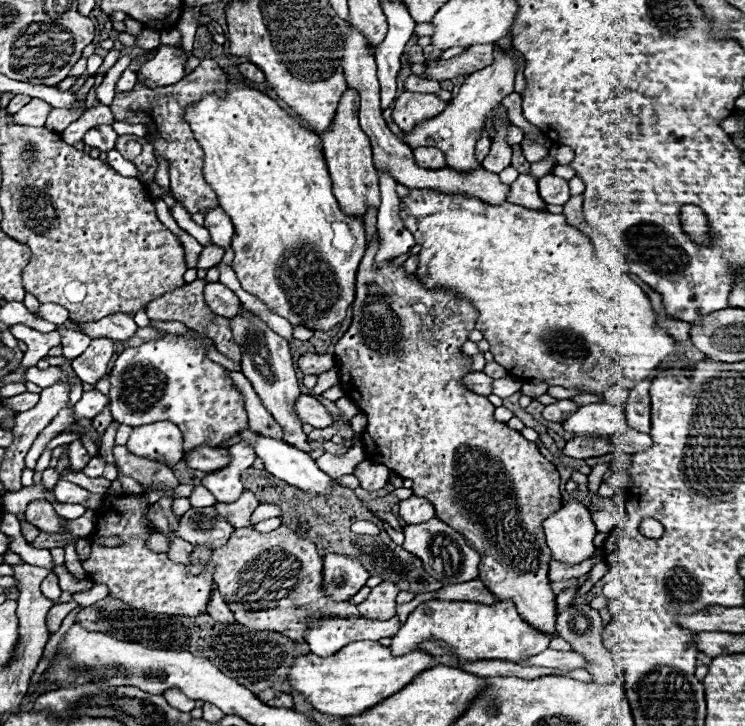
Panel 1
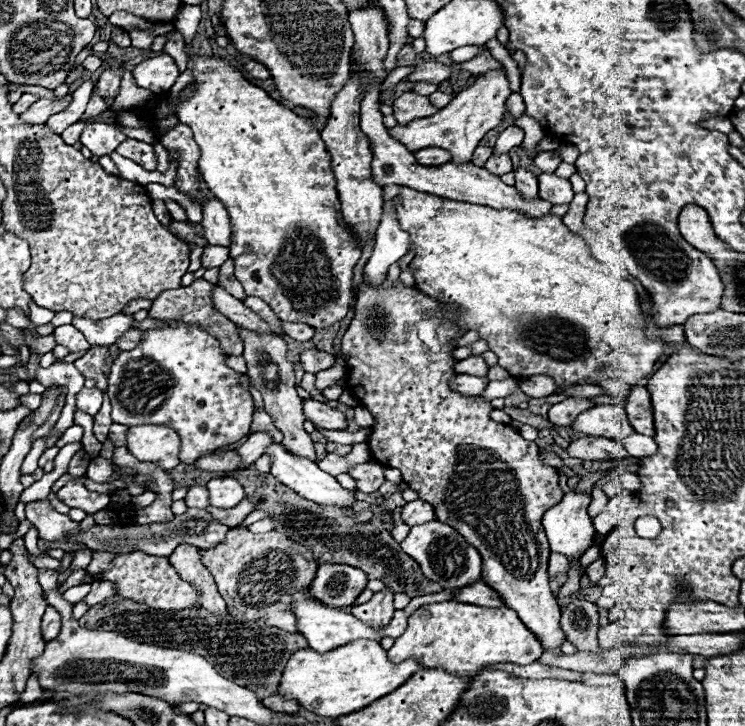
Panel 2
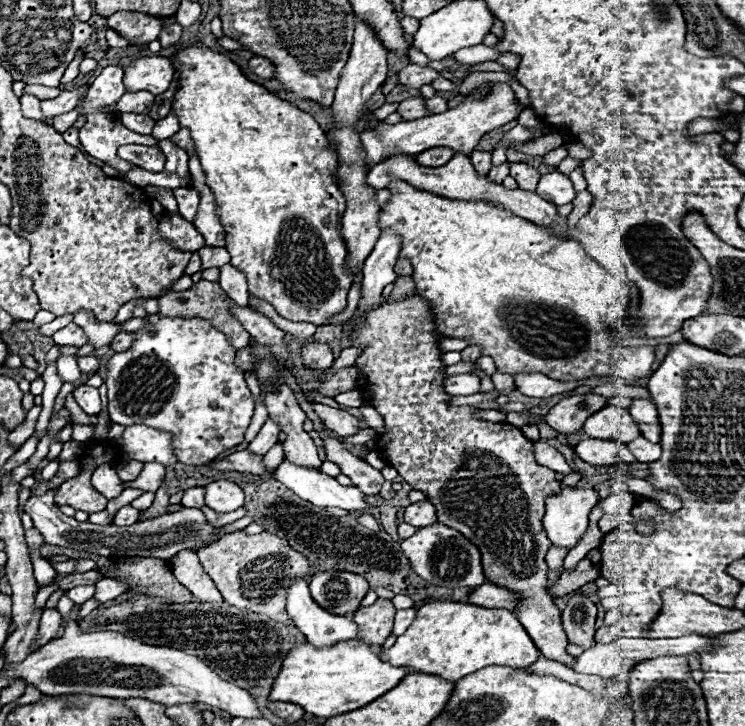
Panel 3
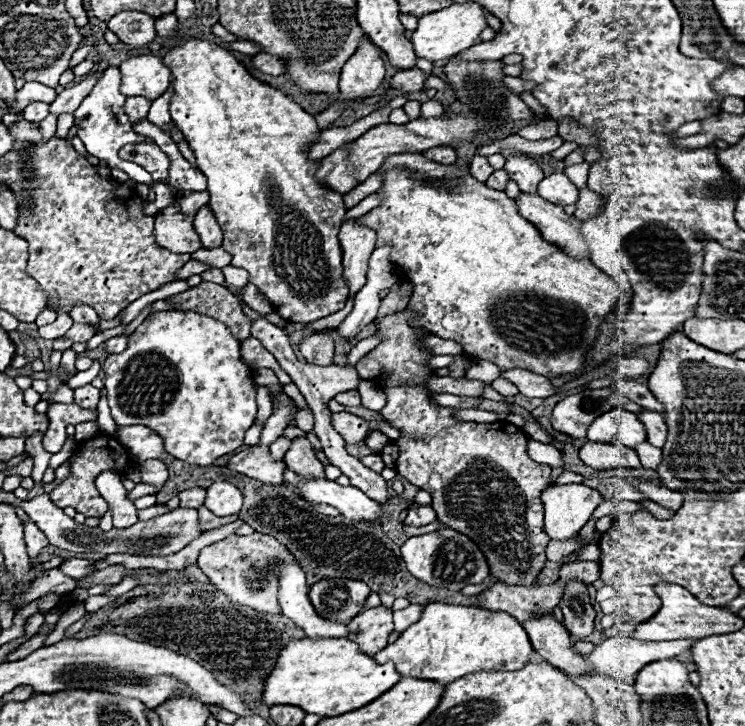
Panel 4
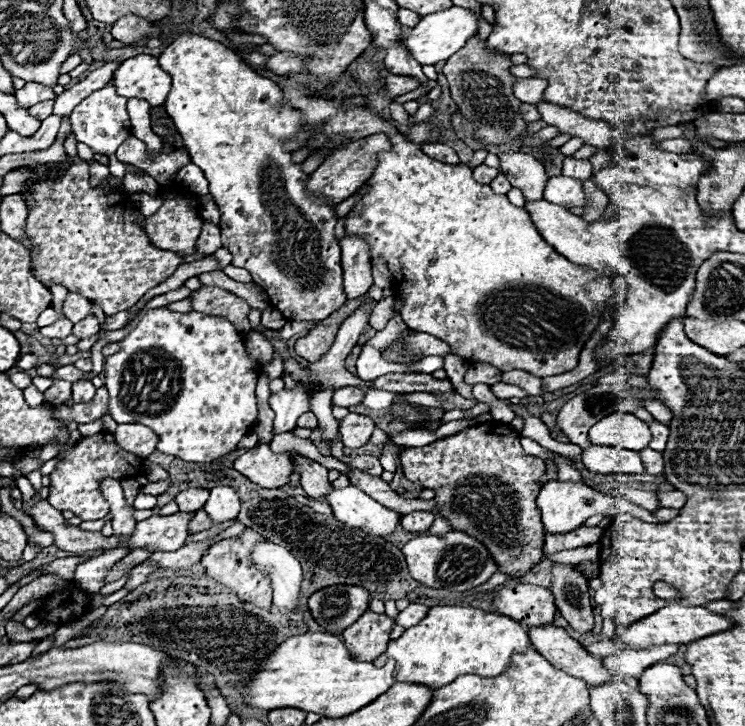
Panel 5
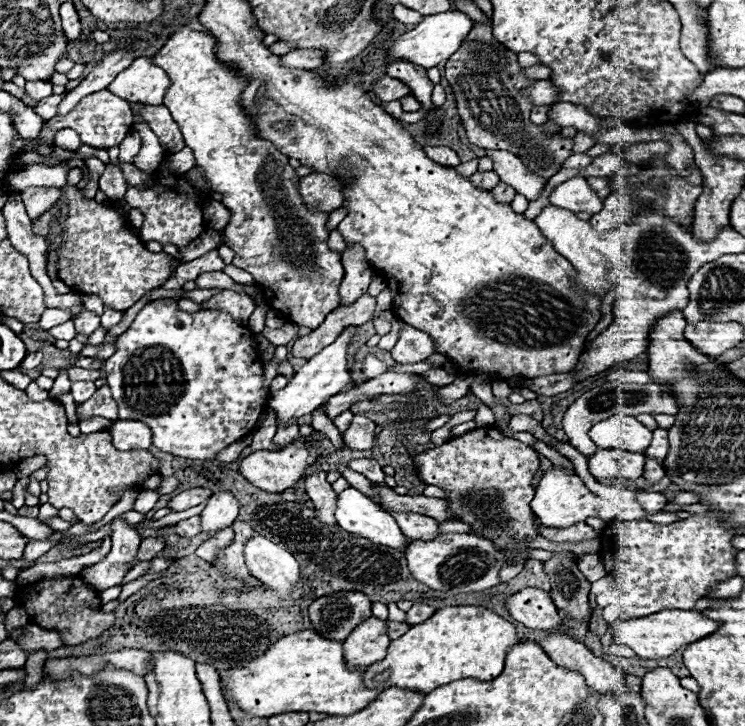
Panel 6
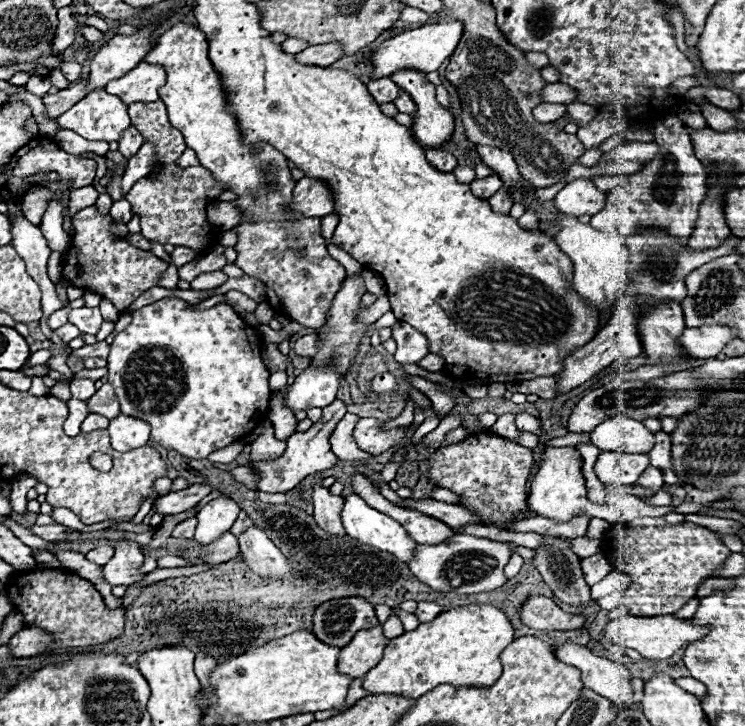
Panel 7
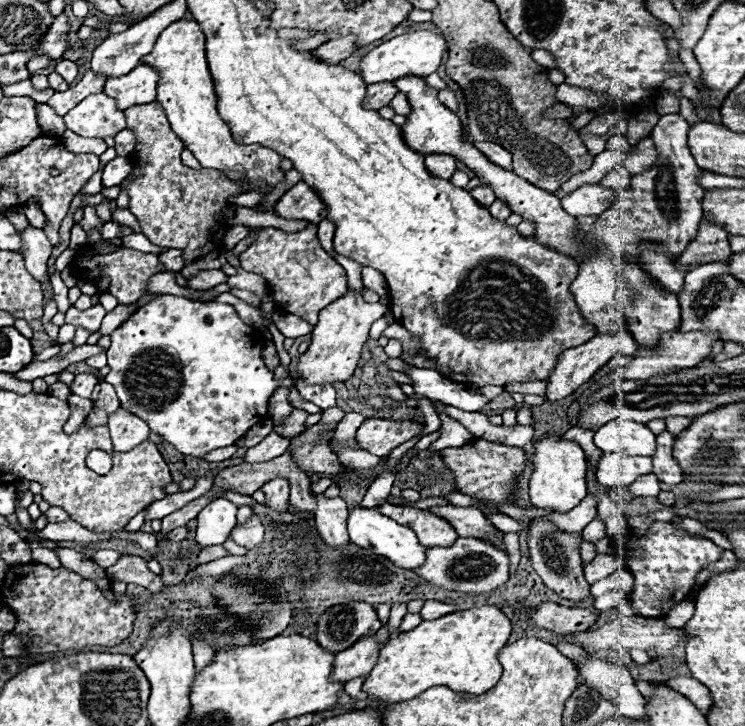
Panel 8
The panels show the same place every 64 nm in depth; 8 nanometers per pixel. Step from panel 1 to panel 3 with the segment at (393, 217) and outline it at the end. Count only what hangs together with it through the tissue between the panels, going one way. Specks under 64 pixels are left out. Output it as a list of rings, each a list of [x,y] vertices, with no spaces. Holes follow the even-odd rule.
[[[392,228],[382,230],[374,250],[370,252],[362,268],[362,276],[364,276],[362,278],[362,298],[354,314],[356,320],[364,316],[362,312],[366,312],[368,308],[374,308],[382,298],[384,286],[396,280],[394,264],[398,260],[400,250],[402,250],[402,236],[398,236]]]

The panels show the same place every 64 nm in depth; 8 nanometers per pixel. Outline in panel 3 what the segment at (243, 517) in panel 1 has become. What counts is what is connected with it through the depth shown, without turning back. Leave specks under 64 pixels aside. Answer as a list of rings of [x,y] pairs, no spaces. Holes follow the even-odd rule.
[[[244,506],[238,508],[236,512],[228,512],[228,514],[218,514],[218,512],[214,512],[212,508],[202,508],[202,512],[206,514],[208,522],[214,524],[214,526],[226,526],[226,524],[232,524],[232,522],[240,520],[242,516],[246,516],[246,508],[244,508]]]

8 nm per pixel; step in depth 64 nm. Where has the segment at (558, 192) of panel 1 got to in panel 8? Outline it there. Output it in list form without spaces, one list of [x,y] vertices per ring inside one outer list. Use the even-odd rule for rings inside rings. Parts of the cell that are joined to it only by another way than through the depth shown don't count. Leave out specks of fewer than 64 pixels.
[[[584,184],[574,192],[564,194],[560,198],[560,204],[570,216],[578,218],[578,216],[602,214],[606,208],[610,208],[612,200],[614,200],[614,190],[602,188],[598,184]]]

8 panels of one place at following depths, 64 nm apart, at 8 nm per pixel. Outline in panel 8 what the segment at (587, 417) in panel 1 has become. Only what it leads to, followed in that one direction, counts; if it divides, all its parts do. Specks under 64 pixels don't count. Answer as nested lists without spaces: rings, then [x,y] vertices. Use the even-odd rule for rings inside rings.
[[[616,418],[600,426],[594,434],[594,444],[604,452],[626,452],[630,456],[652,456],[656,448],[656,436],[646,428],[626,418]]]

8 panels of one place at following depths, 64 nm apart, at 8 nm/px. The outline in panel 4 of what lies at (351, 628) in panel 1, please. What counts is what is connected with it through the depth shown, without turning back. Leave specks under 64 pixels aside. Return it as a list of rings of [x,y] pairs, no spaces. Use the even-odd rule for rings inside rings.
[[[294,564],[284,566],[280,572],[278,600],[282,606],[282,614],[288,616],[294,624],[298,624],[306,632],[306,636],[314,640],[342,638],[348,632],[346,624],[322,618],[314,610],[312,602],[308,600],[308,586],[306,586],[304,572]],[[410,604],[408,608],[398,610],[396,612],[396,630],[402,634],[410,624],[418,622],[420,614],[422,614],[422,606],[418,606],[418,604]]]

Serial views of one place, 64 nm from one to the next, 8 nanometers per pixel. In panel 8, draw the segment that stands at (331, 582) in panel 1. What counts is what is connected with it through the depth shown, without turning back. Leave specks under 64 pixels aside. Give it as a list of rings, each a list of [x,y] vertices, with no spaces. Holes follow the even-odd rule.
[[[346,602],[328,608],[316,622],[316,640],[330,652],[350,648],[360,636],[380,630],[380,620],[374,606],[366,602]]]

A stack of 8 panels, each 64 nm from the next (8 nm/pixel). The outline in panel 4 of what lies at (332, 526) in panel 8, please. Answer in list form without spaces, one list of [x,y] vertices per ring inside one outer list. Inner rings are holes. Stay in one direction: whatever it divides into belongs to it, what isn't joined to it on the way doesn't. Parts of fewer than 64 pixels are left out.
[[[306,436],[292,438],[292,444],[284,454],[284,464],[302,476],[324,478],[324,464],[314,456],[314,448]]]

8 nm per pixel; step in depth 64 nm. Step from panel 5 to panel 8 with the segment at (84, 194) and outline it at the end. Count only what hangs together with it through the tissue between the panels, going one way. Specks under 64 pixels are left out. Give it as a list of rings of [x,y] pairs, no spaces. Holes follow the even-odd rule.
[[[90,206],[90,208],[84,208],[84,216],[80,222],[76,222],[78,226],[82,226],[82,230],[88,234],[92,230],[98,230],[102,228],[102,220],[96,216],[96,210]],[[86,242],[84,246],[80,246],[80,250],[78,250],[80,256],[76,254],[70,264],[72,274],[76,280],[86,280],[92,284],[100,284],[100,280],[108,278],[110,286],[106,292],[112,294],[118,300],[118,304],[132,304],[134,300],[138,300],[144,294],[144,290],[148,286],[148,278],[162,270],[162,264],[156,254],[144,254],[144,252],[138,252],[132,248],[124,248],[124,246],[120,246],[116,252],[102,254],[100,252],[102,244],[104,242]]]

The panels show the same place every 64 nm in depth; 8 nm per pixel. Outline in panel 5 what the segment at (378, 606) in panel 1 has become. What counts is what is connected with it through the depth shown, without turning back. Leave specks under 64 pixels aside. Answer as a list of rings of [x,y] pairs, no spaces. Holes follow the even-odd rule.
[[[368,610],[352,626],[344,630],[342,638],[348,644],[354,658],[372,662],[386,650],[392,626],[394,620],[390,616]]]

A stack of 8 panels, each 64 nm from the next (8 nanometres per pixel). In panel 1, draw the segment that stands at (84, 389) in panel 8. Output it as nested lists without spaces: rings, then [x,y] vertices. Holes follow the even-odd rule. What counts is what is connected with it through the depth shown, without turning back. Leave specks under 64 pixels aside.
[[[90,390],[90,392],[84,392],[82,398],[78,400],[78,404],[74,404],[72,408],[72,416],[74,420],[82,420],[82,418],[96,418],[104,408],[108,406],[108,396],[104,396],[100,390]]]

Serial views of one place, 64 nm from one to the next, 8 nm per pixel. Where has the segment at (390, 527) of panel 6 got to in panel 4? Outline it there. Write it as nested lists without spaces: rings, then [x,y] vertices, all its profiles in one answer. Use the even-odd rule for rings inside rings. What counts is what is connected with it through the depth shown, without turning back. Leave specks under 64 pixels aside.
[[[284,468],[284,482],[294,486],[304,500],[312,504],[334,506],[348,520],[382,522],[386,518],[386,512],[380,508],[380,504],[354,486],[340,486],[328,478],[308,480],[290,468]]]

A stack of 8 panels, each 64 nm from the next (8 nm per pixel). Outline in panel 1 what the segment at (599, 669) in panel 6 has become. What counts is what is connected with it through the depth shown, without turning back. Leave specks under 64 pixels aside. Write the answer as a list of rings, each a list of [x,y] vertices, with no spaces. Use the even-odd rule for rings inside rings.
[[[374,234],[374,240],[366,248],[366,254],[360,262],[358,276],[356,276],[356,298],[354,298],[354,304],[352,304],[354,320],[352,320],[348,332],[338,340],[338,344],[334,348],[336,368],[340,370],[340,386],[342,386],[344,394],[358,406],[358,410],[368,420],[368,426],[362,432],[362,444],[364,444],[366,460],[376,462],[376,464],[386,464],[398,476],[414,480],[414,494],[418,494],[422,498],[428,498],[436,508],[436,518],[450,524],[454,530],[462,532],[464,538],[466,538],[466,544],[470,544],[470,548],[474,548],[480,554],[478,578],[490,588],[490,592],[500,600],[512,600],[516,604],[520,616],[526,618],[526,622],[530,622],[532,626],[536,626],[542,632],[548,632],[554,638],[556,636],[556,630],[554,630],[556,628],[556,604],[554,604],[554,592],[552,592],[550,582],[548,582],[548,564],[550,564],[552,556],[550,556],[550,548],[546,546],[546,540],[544,540],[542,522],[546,520],[546,516],[552,516],[558,506],[562,506],[562,496],[560,496],[560,490],[558,490],[560,474],[558,474],[556,466],[552,462],[548,462],[538,452],[534,442],[528,442],[518,430],[510,430],[504,422],[498,422],[494,418],[494,408],[496,406],[490,404],[486,396],[474,394],[468,388],[464,388],[462,376],[468,376],[472,372],[472,368],[470,368],[472,360],[470,360],[468,354],[462,354],[462,344],[468,340],[468,334],[474,330],[474,324],[476,324],[476,318],[478,318],[476,308],[452,290],[422,286],[422,282],[414,274],[408,276],[404,272],[404,264],[400,264],[396,268],[396,266],[392,266],[394,260],[386,260],[386,262],[374,266],[374,256],[376,256],[378,248],[380,248],[380,236]]]

